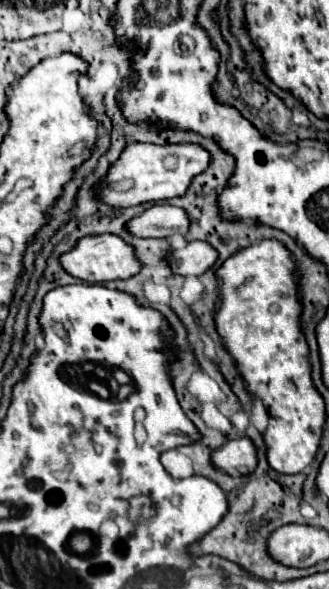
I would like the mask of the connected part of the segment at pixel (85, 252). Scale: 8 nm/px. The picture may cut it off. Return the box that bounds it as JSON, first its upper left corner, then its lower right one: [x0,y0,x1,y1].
[60,234,140,284]

